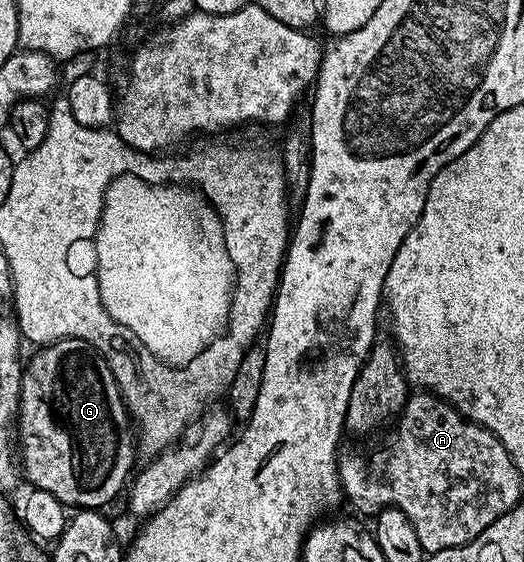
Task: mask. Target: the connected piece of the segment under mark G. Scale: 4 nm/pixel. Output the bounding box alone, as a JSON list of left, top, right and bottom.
[16,339,136,509]

